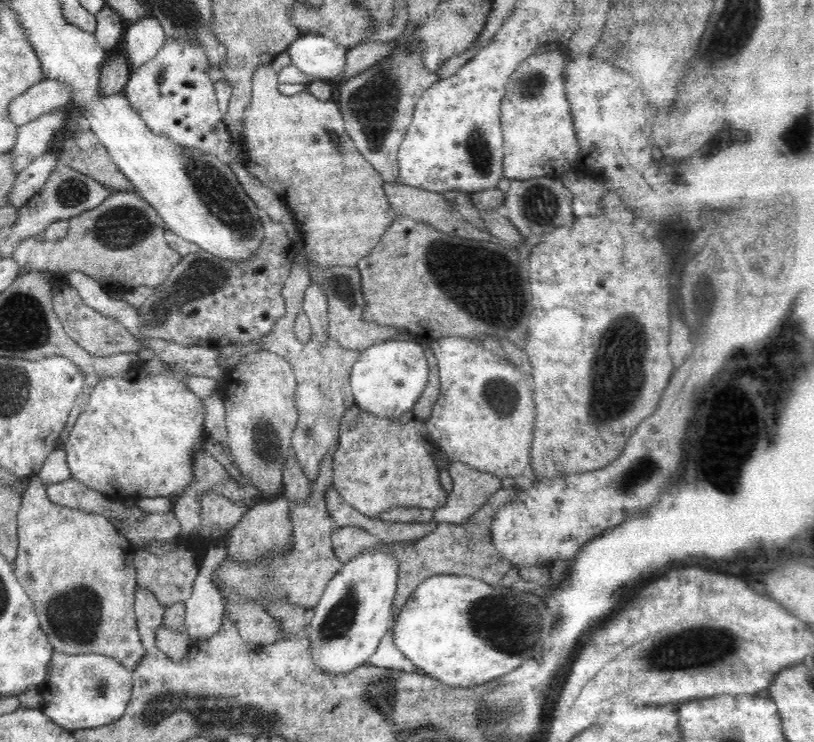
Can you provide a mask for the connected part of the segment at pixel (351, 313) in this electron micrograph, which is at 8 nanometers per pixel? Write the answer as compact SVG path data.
M308 262L310 269L312 287L319 287L325 291L328 301L328 338L336 340L342 348L363 351L371 348L374 344L379 344L390 340L394 334L409 332L404 328L394 328L384 326L375 322L368 322L363 319L363 292L361 291L361 274L357 268L352 267L330 267L324 270L315 268Z

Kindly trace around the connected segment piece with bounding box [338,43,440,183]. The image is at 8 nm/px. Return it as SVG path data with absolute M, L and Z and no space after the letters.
M402 43L389 57L381 60L380 64L354 76L340 88L339 109L345 120L346 133L352 138L360 154L382 175L384 182L394 183L399 177L397 154L411 124L416 105L429 88L440 80L438 75L425 68L420 48L422 45L412 47L410 43Z

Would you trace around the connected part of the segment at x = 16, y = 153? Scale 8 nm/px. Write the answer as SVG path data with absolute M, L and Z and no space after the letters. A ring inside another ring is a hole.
M65 107L52 113L42 114L40 118L28 122L19 128L17 142L11 150L12 170L22 172L34 158L46 154L50 146L66 126L70 107Z

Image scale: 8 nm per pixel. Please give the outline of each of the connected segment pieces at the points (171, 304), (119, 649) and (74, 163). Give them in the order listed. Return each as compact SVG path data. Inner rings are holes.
M266 213L260 214L264 227L264 242L246 262L234 264L231 260L215 258L214 255L200 249L194 254L182 256L174 266L170 276L153 295L149 296L138 309L140 334L144 339L160 339L185 346L222 348L234 342L252 342L268 334L285 313L285 302L281 290L292 270L295 258L294 243L287 237L284 227L274 222Z
M37 475L30 476L30 486L23 494L17 514L18 550L15 574L34 604L40 628L58 652L96 653L111 656L132 671L143 659L145 650L135 614L137 571L133 564L135 547L101 514L58 506L47 497L47 487Z
M91 130L80 131L72 141L67 141L58 152L58 163L91 176L116 193L135 192L135 186L112 161L108 149Z

